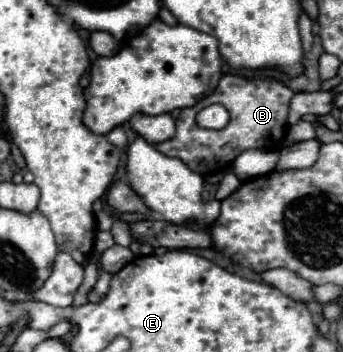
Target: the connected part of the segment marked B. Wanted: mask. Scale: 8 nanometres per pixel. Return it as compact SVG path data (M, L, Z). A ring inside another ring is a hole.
M224 75L216 87L216 91L196 105L184 109L176 119L176 135L168 141L162 141L156 145L156 149L168 157L180 157L192 171L208 177L216 173L228 171L232 167L234 159L248 151L248 149L264 149L264 151L278 151L282 149L284 135L288 129L286 117L288 117L288 103L292 99L294 91L286 87L282 81L272 77L258 77L258 79L246 79L242 75ZM220 103L228 109L230 121L224 129L212 131L202 129L196 125L196 115L204 107Z

